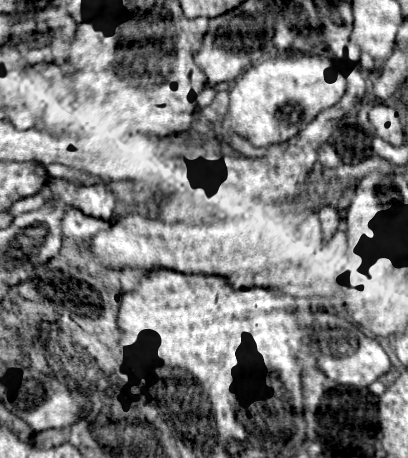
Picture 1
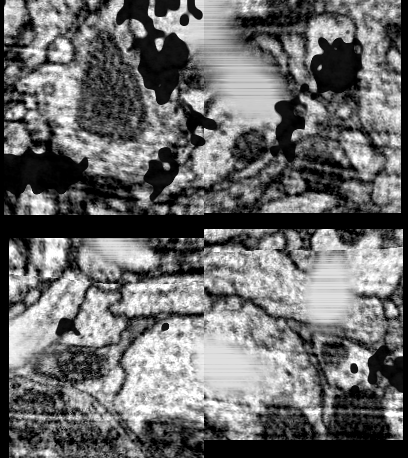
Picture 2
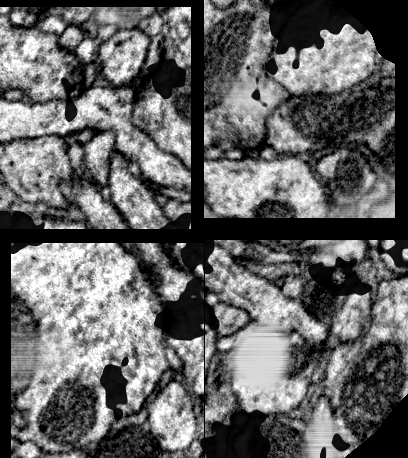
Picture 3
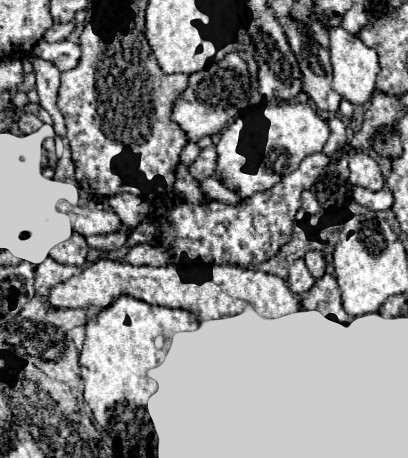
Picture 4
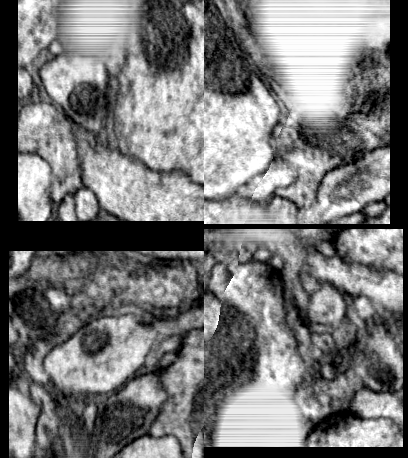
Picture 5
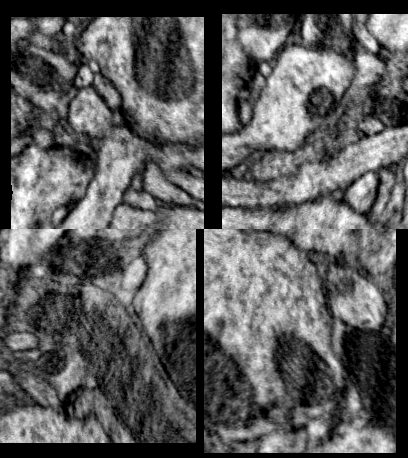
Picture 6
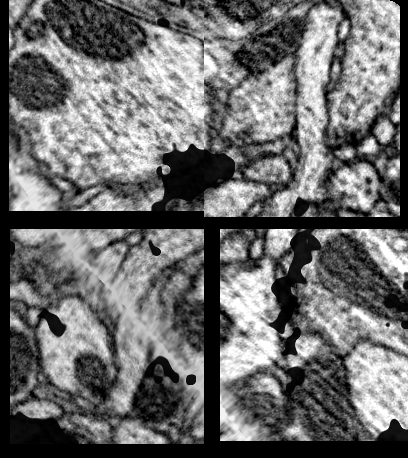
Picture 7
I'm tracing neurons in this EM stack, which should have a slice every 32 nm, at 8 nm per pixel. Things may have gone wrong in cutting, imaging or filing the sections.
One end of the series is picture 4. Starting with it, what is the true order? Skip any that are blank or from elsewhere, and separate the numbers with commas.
4, 1, 5, 2, 6, 3, 7

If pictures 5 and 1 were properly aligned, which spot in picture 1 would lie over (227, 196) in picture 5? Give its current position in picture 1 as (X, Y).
(156, 272)

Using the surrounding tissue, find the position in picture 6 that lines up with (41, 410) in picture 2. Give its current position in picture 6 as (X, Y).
(62, 310)

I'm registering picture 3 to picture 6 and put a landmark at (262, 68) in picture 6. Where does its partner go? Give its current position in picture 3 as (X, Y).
(264, 150)

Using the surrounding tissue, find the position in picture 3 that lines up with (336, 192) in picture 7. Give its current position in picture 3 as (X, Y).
(127, 77)

